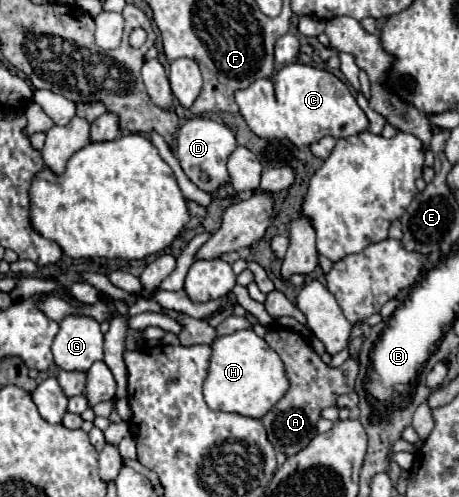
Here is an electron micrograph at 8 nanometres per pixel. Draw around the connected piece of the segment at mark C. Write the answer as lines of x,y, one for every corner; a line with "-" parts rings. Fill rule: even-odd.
288,63
274,81
258,79
248,89
236,93
236,103
248,127
262,139
290,139
296,147
312,145
314,141
332,135
344,139
368,129
368,119
358,107
350,89
326,69
306,63
-
288,119
288,121
286,121
-
298,127
298,129
296,129

